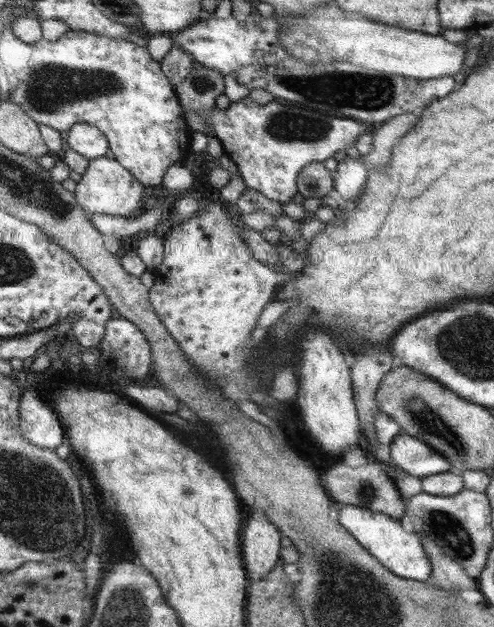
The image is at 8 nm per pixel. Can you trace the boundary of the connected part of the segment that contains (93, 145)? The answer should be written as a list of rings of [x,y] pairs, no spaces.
[[[79,123],[72,126],[67,134],[67,146],[87,159],[96,159],[109,152],[109,142],[105,134],[96,126]]]

